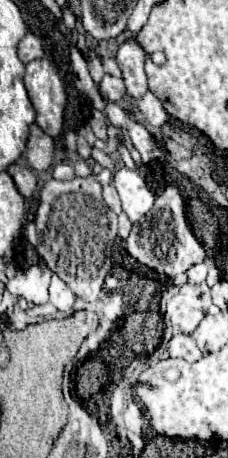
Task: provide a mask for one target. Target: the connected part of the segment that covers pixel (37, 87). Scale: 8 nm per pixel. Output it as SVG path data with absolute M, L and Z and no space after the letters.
M47 58L26 64L24 84L36 110L36 124L52 138L62 134L66 90L56 66Z

